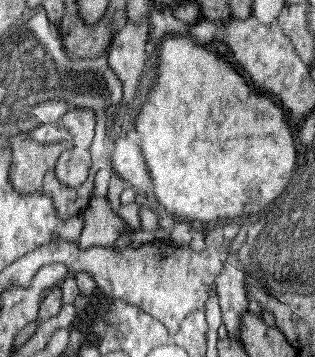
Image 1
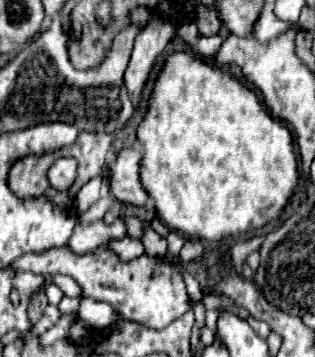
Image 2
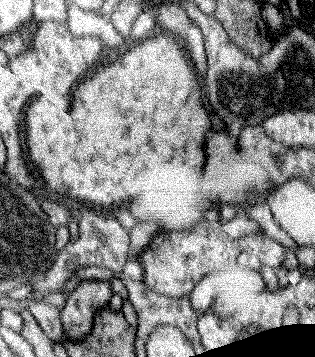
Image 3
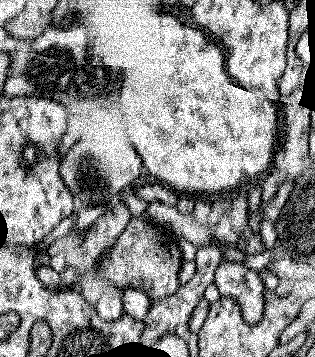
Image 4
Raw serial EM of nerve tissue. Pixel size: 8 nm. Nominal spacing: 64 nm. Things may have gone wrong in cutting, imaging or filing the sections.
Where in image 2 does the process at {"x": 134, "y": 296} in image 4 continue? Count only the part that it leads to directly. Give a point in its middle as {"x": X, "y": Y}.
{"x": 96, "y": 315}

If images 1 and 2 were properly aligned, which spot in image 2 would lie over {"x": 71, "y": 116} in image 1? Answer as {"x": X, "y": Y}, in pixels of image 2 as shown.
{"x": 81, "y": 135}

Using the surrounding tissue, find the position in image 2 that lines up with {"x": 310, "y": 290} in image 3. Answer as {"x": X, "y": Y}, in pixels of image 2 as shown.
{"x": 34, "y": 303}

